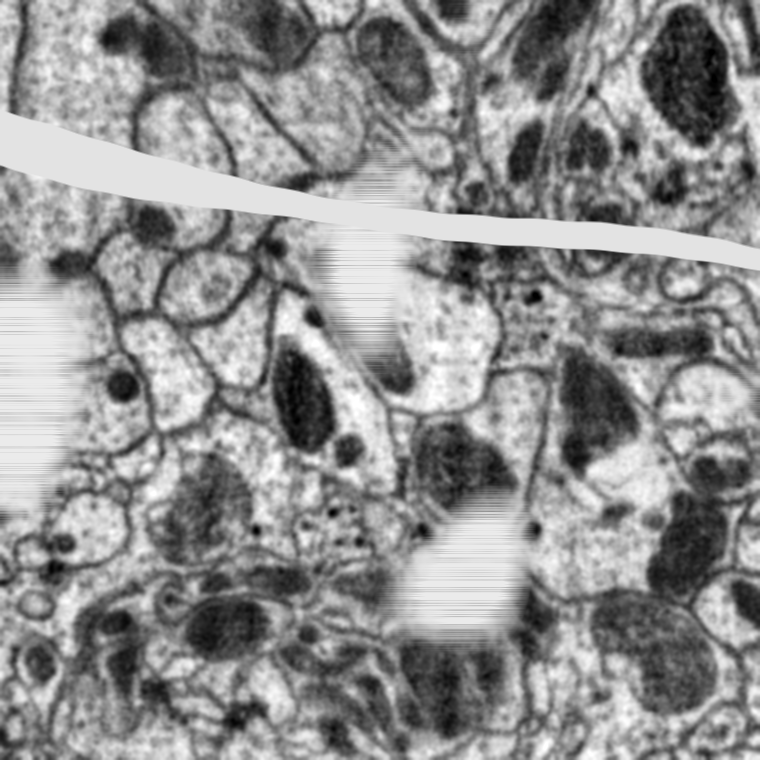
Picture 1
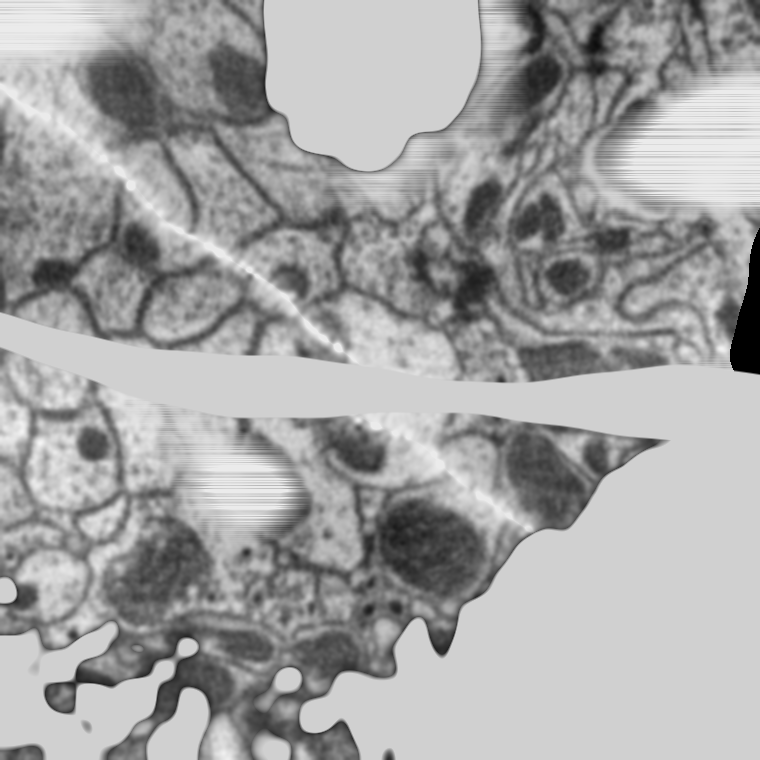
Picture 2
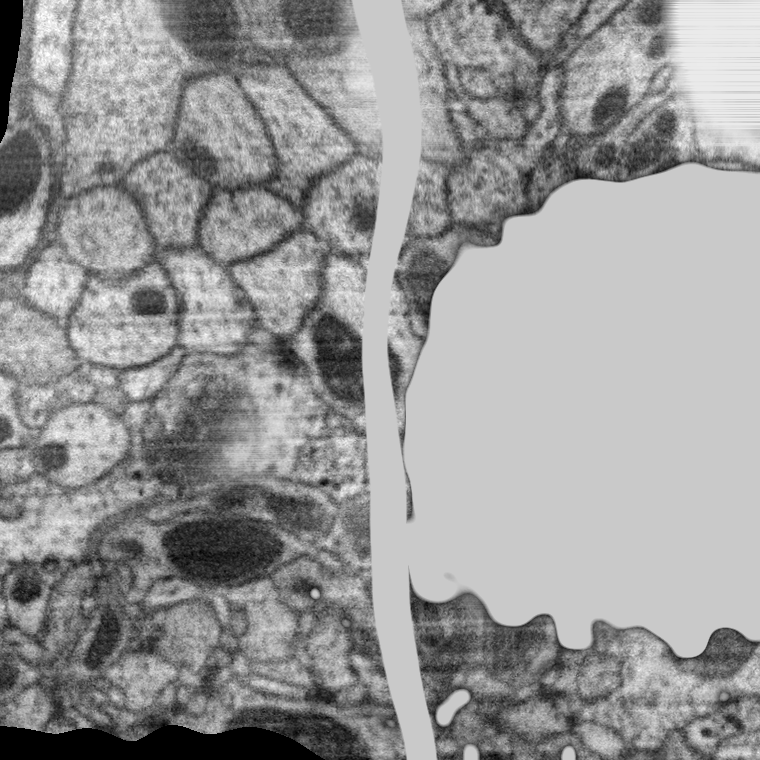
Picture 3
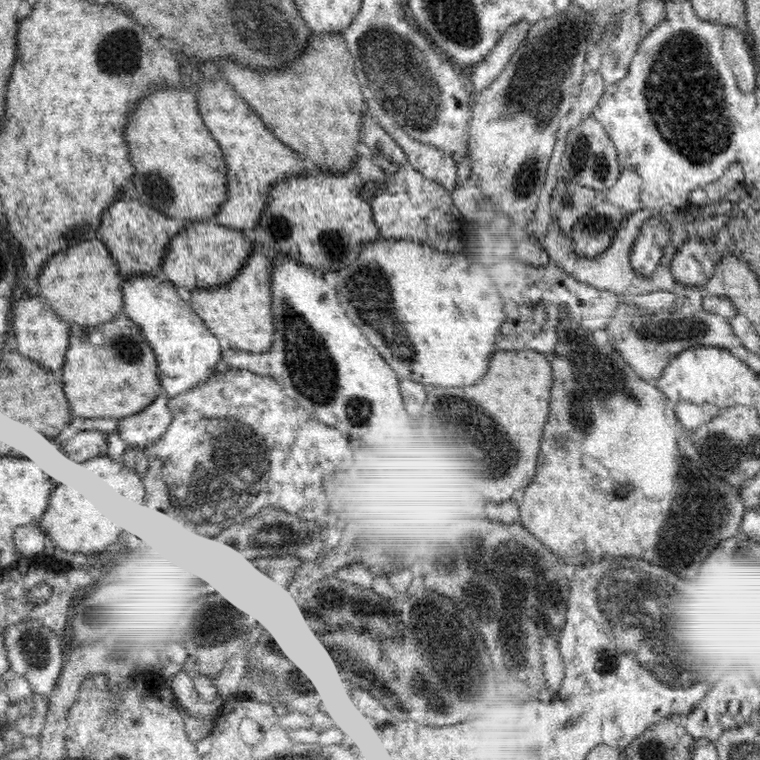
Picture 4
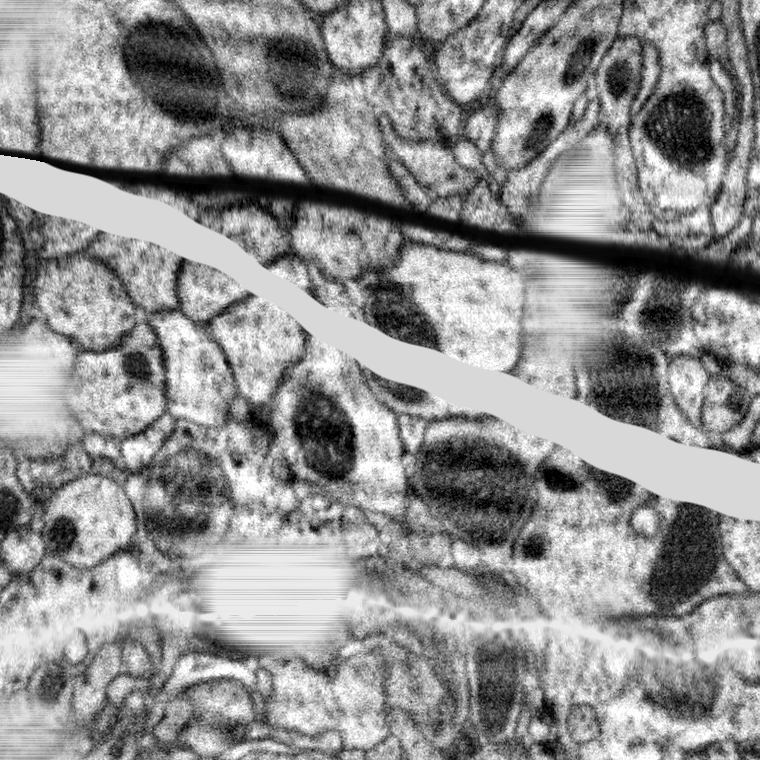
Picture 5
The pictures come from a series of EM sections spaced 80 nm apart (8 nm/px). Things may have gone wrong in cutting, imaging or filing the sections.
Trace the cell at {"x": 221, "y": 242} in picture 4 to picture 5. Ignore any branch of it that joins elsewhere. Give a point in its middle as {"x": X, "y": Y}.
{"x": 215, "y": 275}

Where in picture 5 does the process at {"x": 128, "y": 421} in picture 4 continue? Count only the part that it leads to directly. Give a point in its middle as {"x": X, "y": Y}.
{"x": 136, "y": 453}

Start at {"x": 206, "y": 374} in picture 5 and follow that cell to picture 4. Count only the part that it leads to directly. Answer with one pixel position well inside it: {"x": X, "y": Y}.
{"x": 187, "y": 350}

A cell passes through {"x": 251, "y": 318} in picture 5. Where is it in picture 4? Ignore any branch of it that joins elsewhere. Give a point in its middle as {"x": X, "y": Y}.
{"x": 238, "y": 314}

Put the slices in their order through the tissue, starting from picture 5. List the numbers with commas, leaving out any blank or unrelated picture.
5, 3, 2, 1, 4

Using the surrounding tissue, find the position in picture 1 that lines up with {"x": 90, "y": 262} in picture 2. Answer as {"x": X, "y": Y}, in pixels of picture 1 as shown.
{"x": 113, "y": 249}

